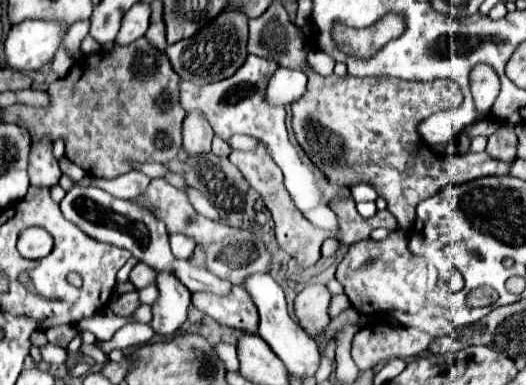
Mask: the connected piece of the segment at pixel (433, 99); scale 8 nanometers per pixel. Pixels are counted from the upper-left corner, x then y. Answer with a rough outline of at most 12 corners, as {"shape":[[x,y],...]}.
{"shape":[[307,77],[299,145],[333,183],[369,183],[401,231],[447,185],[509,175],[437,158],[417,125],[461,107],[451,79]]}

